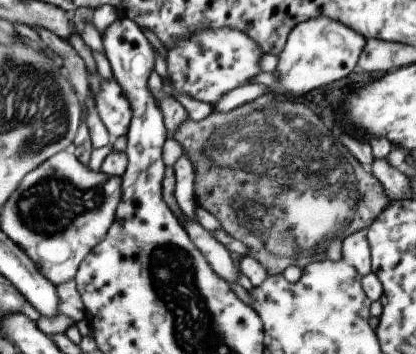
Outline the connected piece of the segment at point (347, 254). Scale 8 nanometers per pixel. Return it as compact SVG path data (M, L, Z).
M366 227L349 234L341 242L341 260L347 262L362 277L371 269L371 256Z

